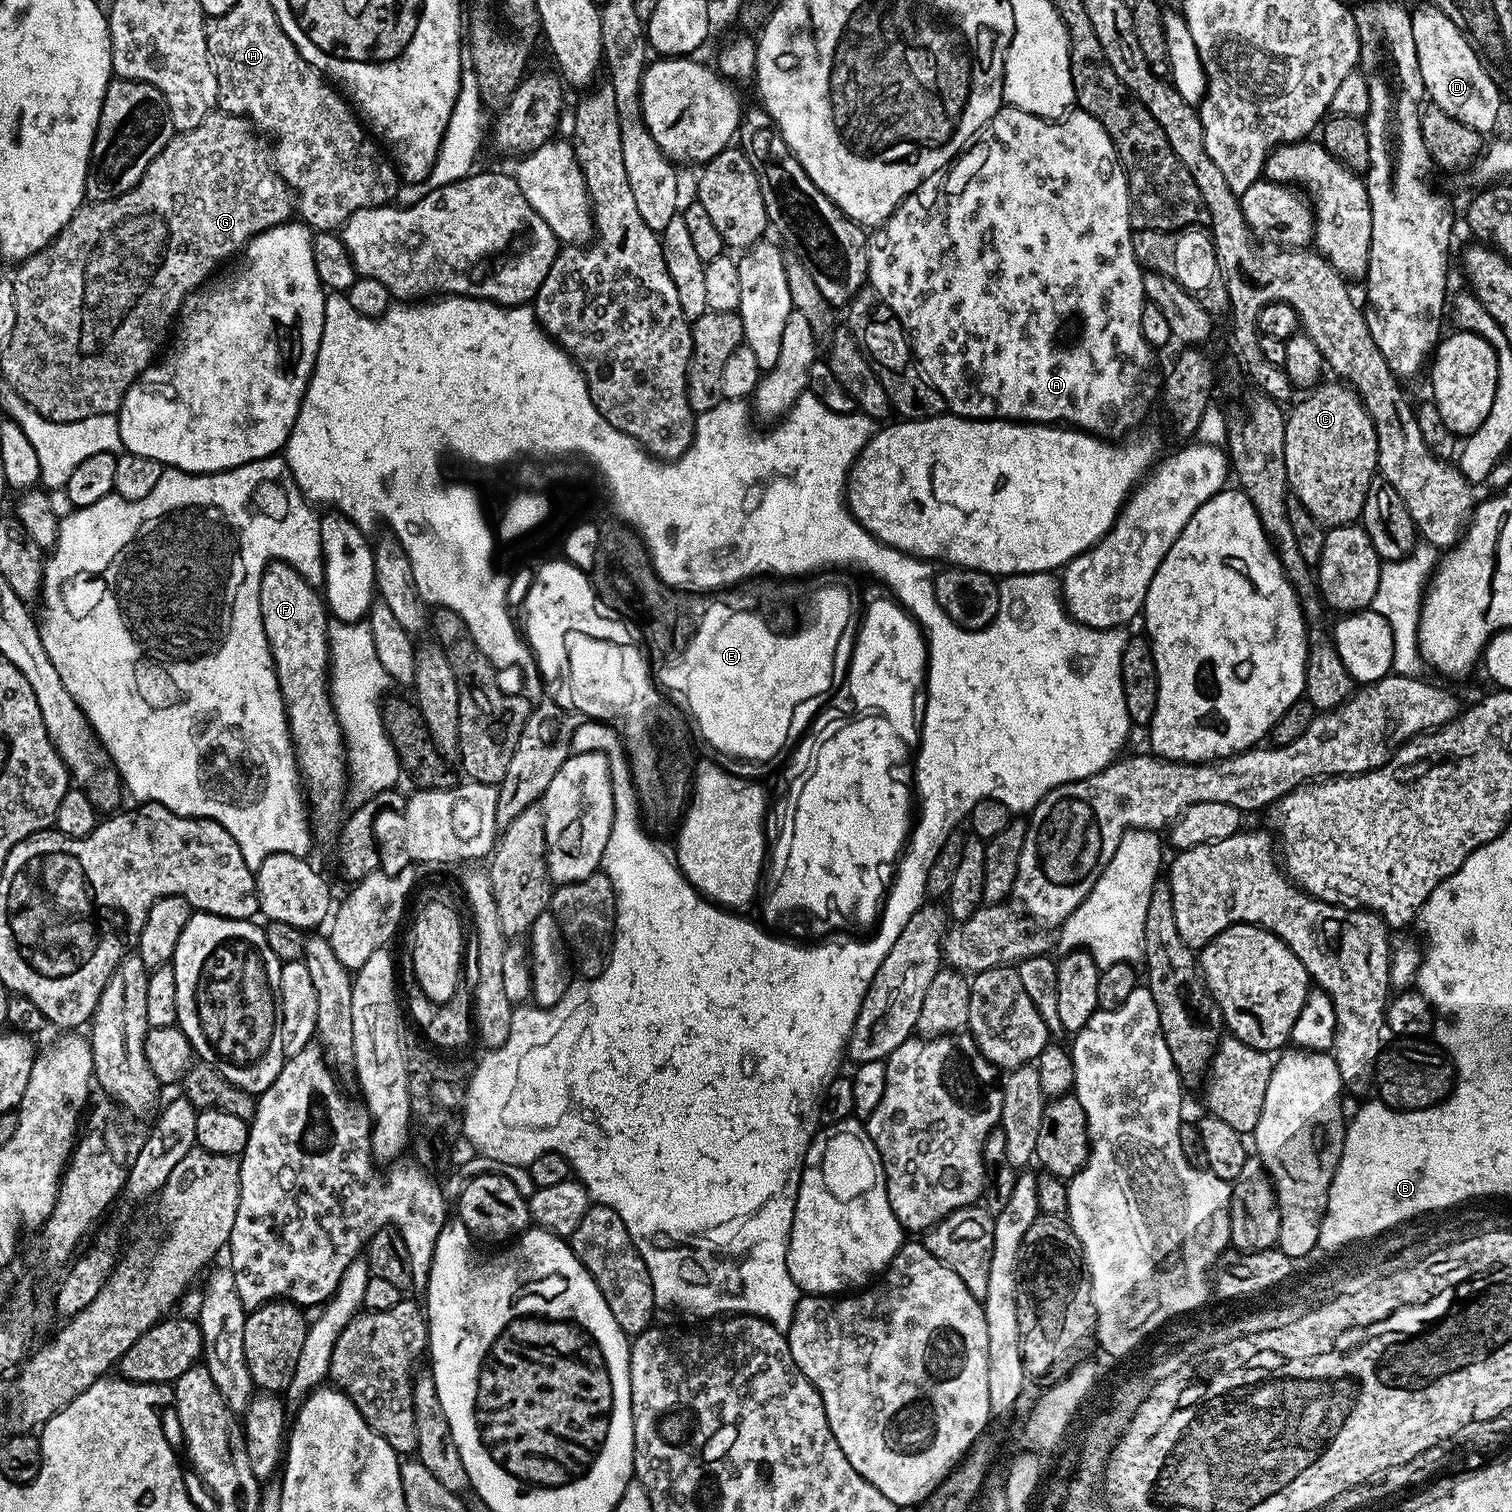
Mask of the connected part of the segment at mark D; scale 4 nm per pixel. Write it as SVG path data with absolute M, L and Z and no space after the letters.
M1420 8L1411 13L1411 18L1414 46L1427 99L1458 122L1478 133L1487 134L1500 120L1500 92L1485 61L1470 46L1462 30L1458 30L1458 26L1454 26L1454 22L1450 22L1440 8Z

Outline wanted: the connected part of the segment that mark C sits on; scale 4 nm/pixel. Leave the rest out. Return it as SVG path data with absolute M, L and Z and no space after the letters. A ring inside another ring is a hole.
M1327 382L1317 384L1315 388L1305 395L1308 396L1305 400L1300 400L1293 406L1292 412L1290 408L1284 422L1286 426L1286 474L1288 475L1288 487L1291 495L1296 496L1298 502L1302 502L1302 506L1306 506L1306 510L1319 524L1324 525L1325 529L1340 528L1343 524L1355 524L1363 517L1364 503L1371 493L1374 477L1378 472L1378 442L1376 441L1376 431L1370 414L1364 408L1364 403L1358 398L1358 394L1353 388L1349 388L1343 382L1332 383L1336 384L1327 384Z

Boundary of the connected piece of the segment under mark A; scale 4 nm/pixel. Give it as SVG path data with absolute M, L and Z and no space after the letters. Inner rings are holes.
M1004 106L1001 107L1000 111L995 112L994 115L990 117L987 124L980 129L975 139L952 161L950 167L943 175L937 174L922 181L920 187L917 188L916 191L911 192L909 196L895 208L891 216L884 221L882 227L869 235L868 279L870 281L870 287L883 298L886 306L890 306L890 310L894 310L898 322L902 322L904 333L908 335L908 342L912 345L912 355L916 363L919 364L920 371L923 372L924 375L928 377L930 383L939 390L945 405L947 405L955 415L966 416L969 420L1010 420L1030 424L1071 426L1074 428L1082 428L1084 431L1092 433L1093 436L1099 436L1101 438L1124 438L1131 433L1128 431L1147 414L1148 407L1152 404L1152 399L1154 399L1155 396L1157 399L1158 393L1162 388L1162 372L1161 369L1156 369L1157 353L1146 342L1146 338L1142 338L1142 306L1146 302L1146 299L1143 292L1142 266L1136 261L1134 246L1132 245L1133 235L1134 229L1130 219L1130 205L1128 203L1128 176L1124 172L1124 166L1120 162L1120 156L1116 152L1114 142L1110 138L1110 134L1106 134L1104 127L1102 127L1093 116L1079 110L1069 111L1063 118L1045 118L1030 114L1026 110L1018 110L1017 108ZM1072 315L1076 315L1077 318L1080 319L1080 333L1077 334L1076 341L1067 348L1064 344L1056 344L1056 335L1059 334L1060 327L1067 322L1068 316Z

